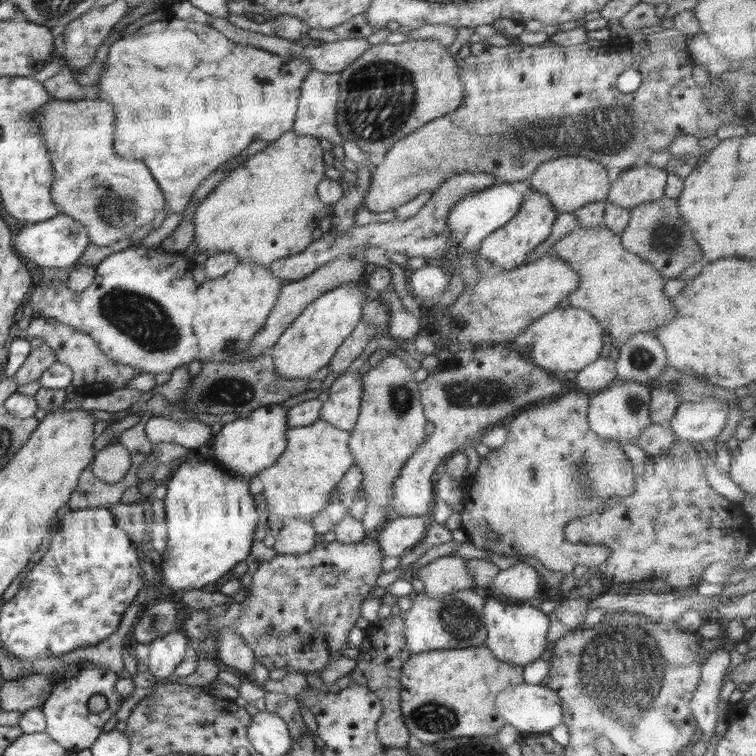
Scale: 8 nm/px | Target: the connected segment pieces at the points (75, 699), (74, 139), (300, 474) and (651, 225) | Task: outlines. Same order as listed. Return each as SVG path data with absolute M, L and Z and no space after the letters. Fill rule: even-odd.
M89 662L83 664L80 670L63 676L53 687L41 708L47 722L45 731L50 738L62 745L66 751L80 752L90 748L98 735L103 732L104 724L119 710L124 700L115 689L118 679L117 672ZM94 694L103 694L107 698L108 707L103 712L93 713L88 709L88 699Z
M54 98L39 106L33 114L39 134L50 155L54 175L50 189L51 199L60 208L60 212L71 216L86 227L91 244L96 246L106 246L130 238L136 228L150 224L158 212L167 210L162 191L147 165L141 160L124 160L115 153L114 114L116 114L114 105L101 98L94 100Z
M318 420L310 426L294 427L287 430L287 447L272 466L268 466L257 474L258 480L264 486L266 506L272 520L289 521L291 519L311 520L330 501L331 496L342 480L343 474L355 464L355 458L350 452L348 443L351 431L331 426L328 422Z
M664 196L660 200L635 206L631 209L629 223L620 235L624 250L648 261L666 279L677 278L694 262L704 257L692 231L679 213L677 199L674 198Z

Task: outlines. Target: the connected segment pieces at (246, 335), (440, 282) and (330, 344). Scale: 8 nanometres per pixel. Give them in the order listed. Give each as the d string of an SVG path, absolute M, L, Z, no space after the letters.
M239 262L220 278L206 279L195 292L198 310L192 321L198 340L198 360L234 363L234 357L250 348L252 338L266 324L282 288L276 275L256 263Z
M434 263L408 271L407 276L410 293L419 301L442 296L453 277L446 275L443 267Z
M357 283L342 284L330 292L321 294L294 320L268 351L274 359L276 372L284 378L306 378L328 365L334 352L344 343L361 322L364 292Z

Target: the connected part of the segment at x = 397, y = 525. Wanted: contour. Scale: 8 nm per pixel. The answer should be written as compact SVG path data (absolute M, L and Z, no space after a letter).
M429 515L392 517L386 520L374 537L380 551L389 557L404 555L411 546L425 538Z

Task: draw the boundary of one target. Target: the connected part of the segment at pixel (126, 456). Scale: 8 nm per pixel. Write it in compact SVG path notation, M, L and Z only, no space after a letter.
M119 442L106 445L95 453L91 463L91 471L103 483L116 484L120 482L131 467L131 454L127 447Z

